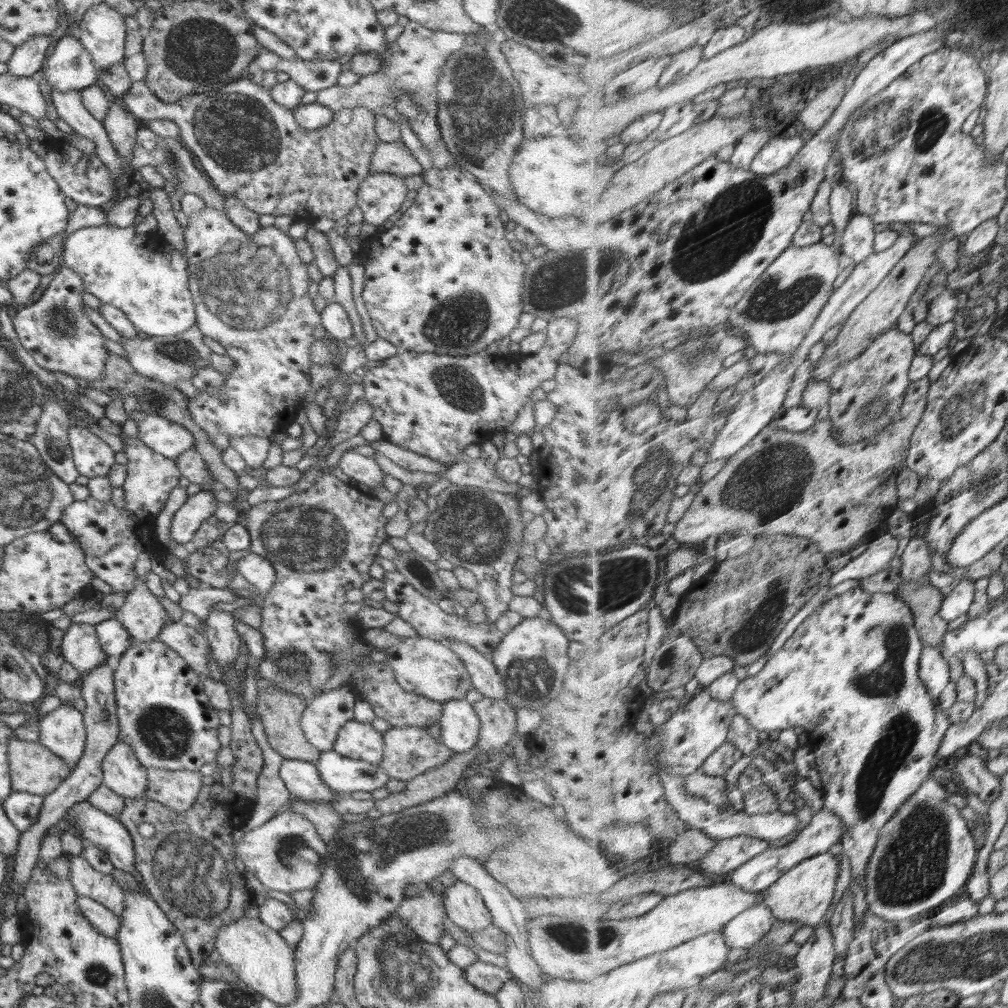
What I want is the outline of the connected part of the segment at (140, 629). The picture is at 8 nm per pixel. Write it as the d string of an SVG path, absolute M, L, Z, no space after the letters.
M136 573L134 574L134 591L127 593L124 604L115 612L114 618L122 623L132 640L151 641L157 638L157 634L164 625L165 618L169 616L158 601L155 593L149 590L144 581L136 577Z

